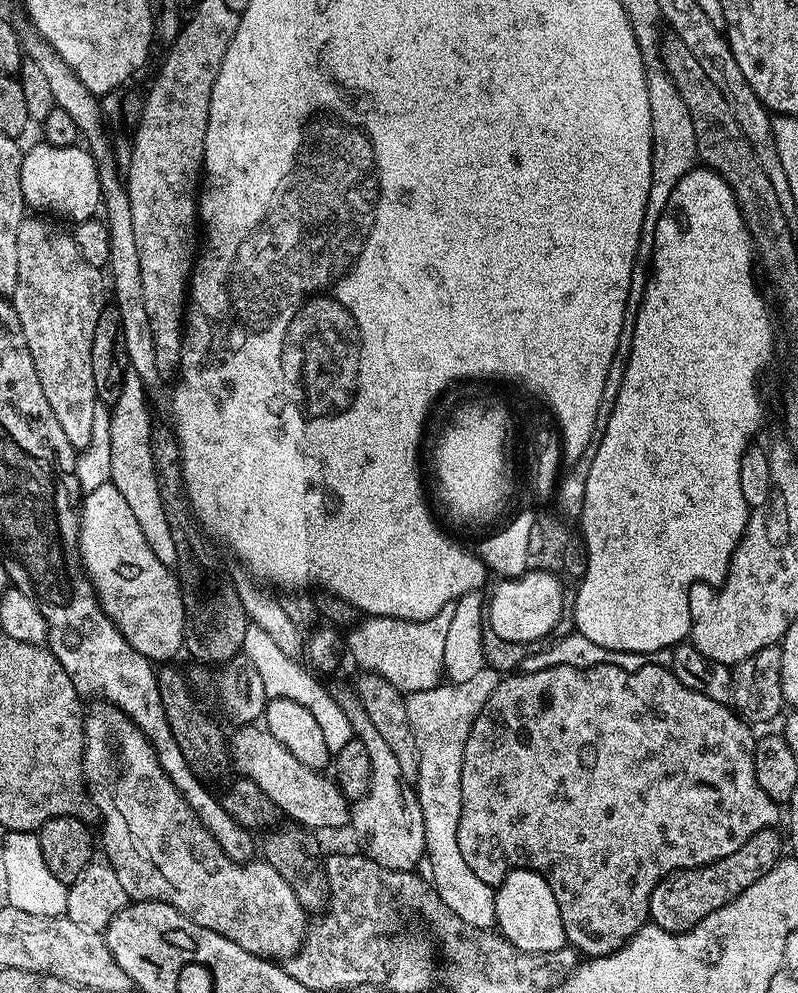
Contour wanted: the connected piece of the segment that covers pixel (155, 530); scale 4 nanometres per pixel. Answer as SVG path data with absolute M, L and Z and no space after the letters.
M125 371L121 394L118 395L116 404L110 408L110 482L122 493L122 498L126 498L134 518L138 518L142 538L150 542L150 550L154 550L158 562L175 569L178 553L174 547L174 538L170 535L170 526L166 523L166 510L162 510L162 494L158 494L158 478L154 470L154 458L150 454L154 417L148 409L148 396L150 392L144 387L142 378L138 378L136 372Z

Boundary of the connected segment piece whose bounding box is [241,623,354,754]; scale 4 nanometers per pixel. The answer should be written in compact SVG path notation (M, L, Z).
M249 623L243 639L241 653L257 669L264 685L267 699L289 698L291 701L305 706L306 710L316 719L325 739L326 748L333 754L338 750L342 750L342 747L346 746L346 743L354 738L354 732L350 726L348 716L341 708L337 697L334 694L332 696L325 686L316 680L318 678L305 665L302 665L302 667L298 664L300 662L297 659L289 658L286 654L283 654L266 631Z

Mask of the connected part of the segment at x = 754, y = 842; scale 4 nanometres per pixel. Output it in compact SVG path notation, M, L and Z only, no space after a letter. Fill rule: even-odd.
M767 828L754 834L750 842L738 846L734 854L726 854L726 858L718 858L712 864L703 864L701 868L685 868L683 872L660 880L650 894L648 915L651 923L667 932L688 932L695 924L702 922L706 914L714 914L714 910L738 898L738 894L742 894L746 886L754 886L754 882L758 882L758 878L774 868L782 858L782 836L778 833L779 831Z

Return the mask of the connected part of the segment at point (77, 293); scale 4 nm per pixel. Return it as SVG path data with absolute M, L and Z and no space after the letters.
M26 218L22 222L22 226L18 226L18 230L16 231L18 234L18 286L14 286L10 299L14 310L18 314L18 322L22 322L22 334L26 334L26 346L30 346L30 358L34 358L34 370L38 370L38 382L42 382L42 394L46 394L46 402L50 402L50 410L54 410L54 418L58 418L58 426L62 426L62 430L66 433L66 439L70 442L70 446L81 450L90 444L90 436L93 433L94 408L98 403L94 386L94 373L91 369L91 347L99 315L102 314L106 307L106 301L104 301L104 296L106 300L106 276L101 269L90 266L90 262L86 262L86 258L82 258L82 254L78 251L78 246L74 242L71 231L65 230L63 232L60 229L63 227L51 219L36 219L40 220Z

